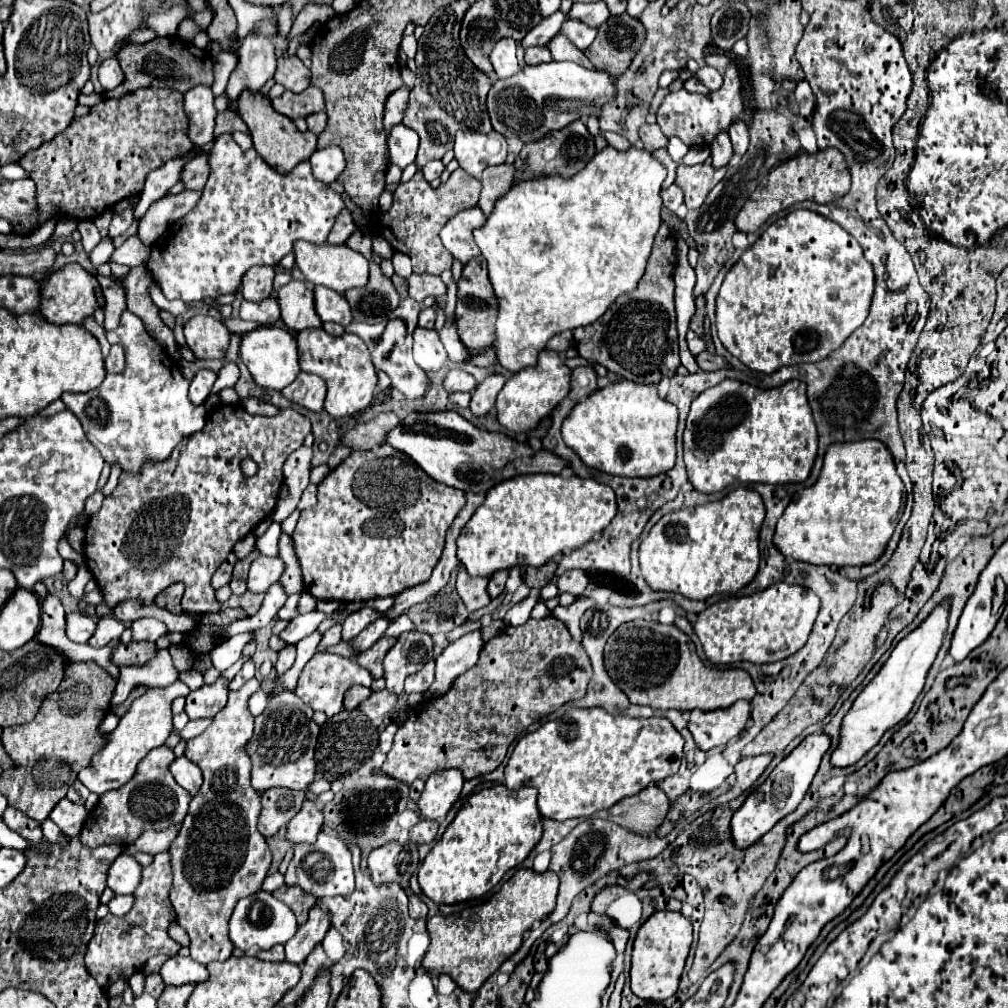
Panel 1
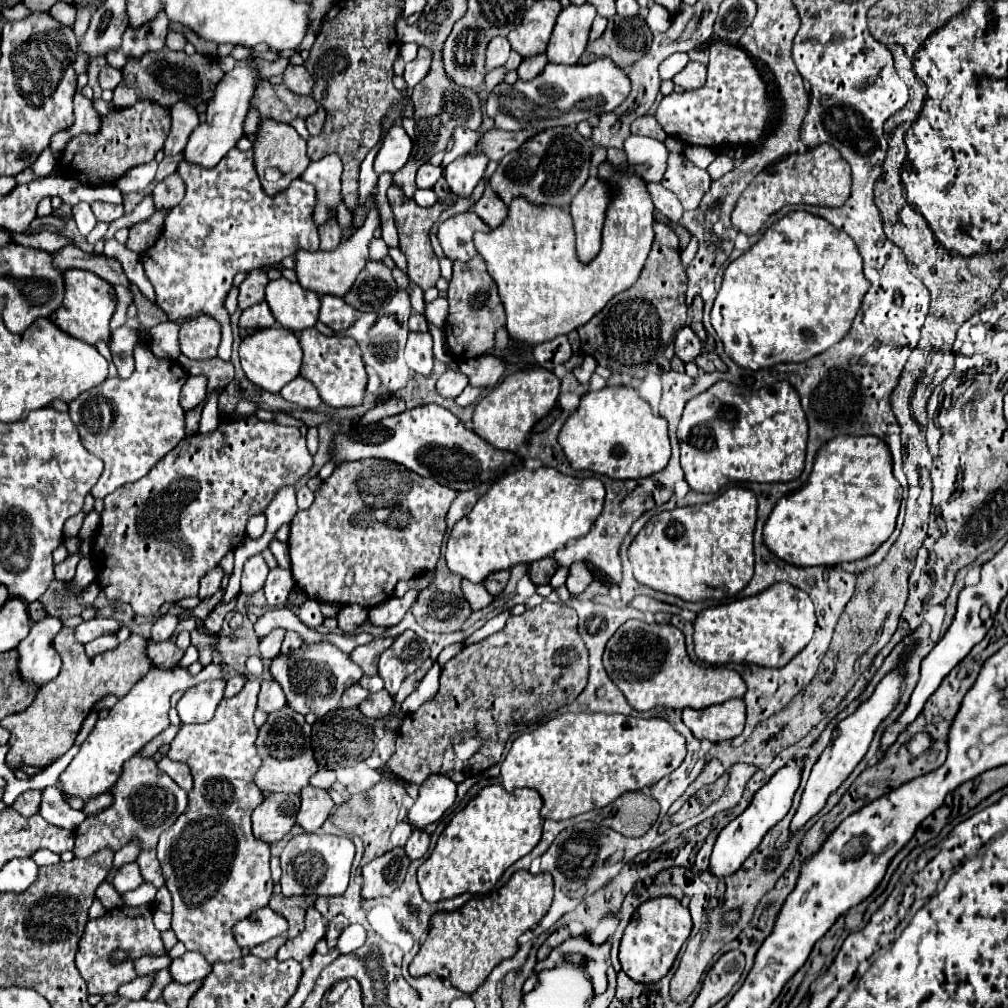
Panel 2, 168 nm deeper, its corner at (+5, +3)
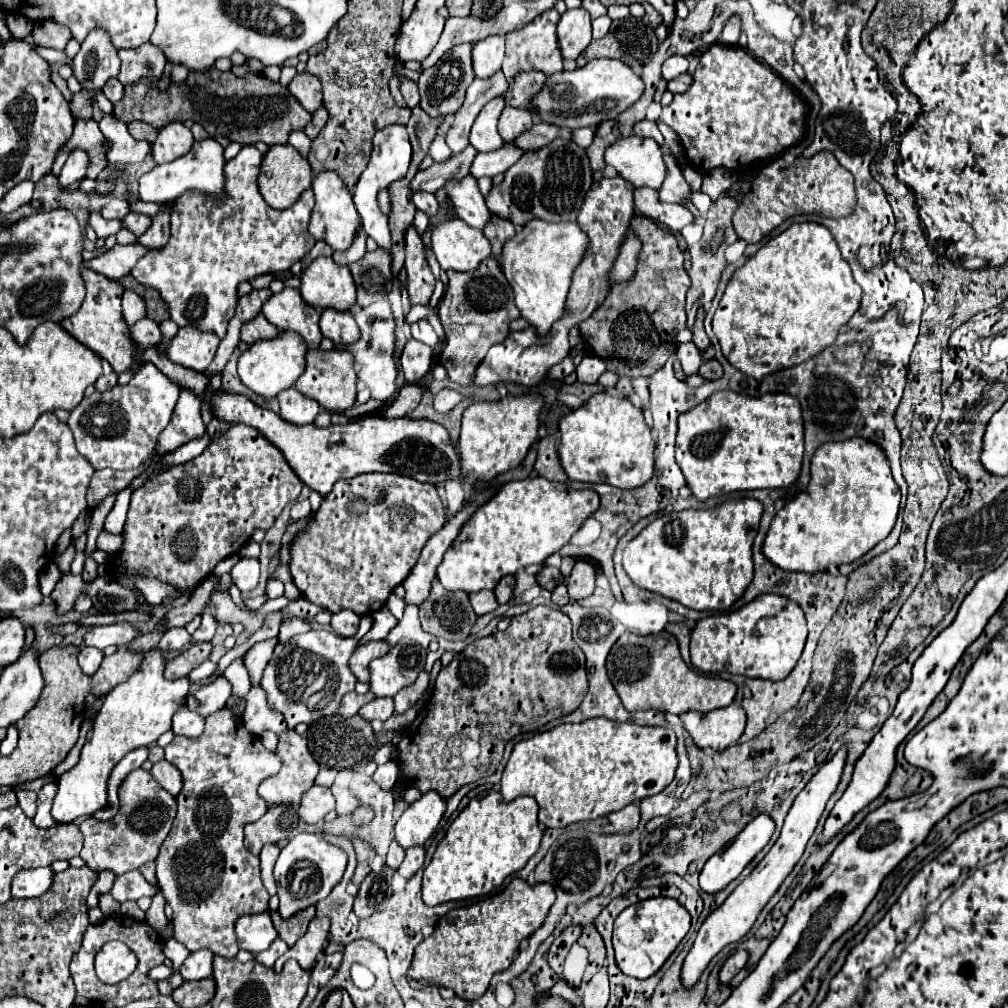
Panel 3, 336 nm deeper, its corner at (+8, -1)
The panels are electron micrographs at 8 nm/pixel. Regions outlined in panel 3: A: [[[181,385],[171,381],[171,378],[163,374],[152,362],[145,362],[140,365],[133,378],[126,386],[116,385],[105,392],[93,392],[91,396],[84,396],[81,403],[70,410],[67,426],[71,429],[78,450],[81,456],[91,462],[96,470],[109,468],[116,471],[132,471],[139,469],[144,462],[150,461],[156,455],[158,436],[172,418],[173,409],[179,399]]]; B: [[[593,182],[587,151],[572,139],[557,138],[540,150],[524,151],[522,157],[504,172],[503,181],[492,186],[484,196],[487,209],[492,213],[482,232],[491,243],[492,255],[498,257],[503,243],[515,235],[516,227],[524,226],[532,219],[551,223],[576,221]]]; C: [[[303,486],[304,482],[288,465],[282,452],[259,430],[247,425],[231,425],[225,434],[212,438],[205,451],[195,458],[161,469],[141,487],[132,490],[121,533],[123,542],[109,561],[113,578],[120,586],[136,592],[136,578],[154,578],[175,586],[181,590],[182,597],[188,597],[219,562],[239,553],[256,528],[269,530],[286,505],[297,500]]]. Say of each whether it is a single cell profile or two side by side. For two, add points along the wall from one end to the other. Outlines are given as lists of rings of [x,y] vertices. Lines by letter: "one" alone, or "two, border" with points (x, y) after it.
A: one
B: two, border (492, 213), (508, 219), (515, 227)
C: one

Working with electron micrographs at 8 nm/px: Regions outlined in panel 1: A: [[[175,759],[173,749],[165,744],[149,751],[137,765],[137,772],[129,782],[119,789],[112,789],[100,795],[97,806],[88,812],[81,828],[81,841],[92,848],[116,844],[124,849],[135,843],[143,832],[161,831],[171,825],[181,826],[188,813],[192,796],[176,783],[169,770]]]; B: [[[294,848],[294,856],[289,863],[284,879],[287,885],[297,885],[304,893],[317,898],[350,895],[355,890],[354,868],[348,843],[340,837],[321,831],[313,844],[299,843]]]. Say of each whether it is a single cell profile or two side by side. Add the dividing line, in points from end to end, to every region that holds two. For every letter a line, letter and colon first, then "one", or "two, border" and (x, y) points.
A: one
B: one

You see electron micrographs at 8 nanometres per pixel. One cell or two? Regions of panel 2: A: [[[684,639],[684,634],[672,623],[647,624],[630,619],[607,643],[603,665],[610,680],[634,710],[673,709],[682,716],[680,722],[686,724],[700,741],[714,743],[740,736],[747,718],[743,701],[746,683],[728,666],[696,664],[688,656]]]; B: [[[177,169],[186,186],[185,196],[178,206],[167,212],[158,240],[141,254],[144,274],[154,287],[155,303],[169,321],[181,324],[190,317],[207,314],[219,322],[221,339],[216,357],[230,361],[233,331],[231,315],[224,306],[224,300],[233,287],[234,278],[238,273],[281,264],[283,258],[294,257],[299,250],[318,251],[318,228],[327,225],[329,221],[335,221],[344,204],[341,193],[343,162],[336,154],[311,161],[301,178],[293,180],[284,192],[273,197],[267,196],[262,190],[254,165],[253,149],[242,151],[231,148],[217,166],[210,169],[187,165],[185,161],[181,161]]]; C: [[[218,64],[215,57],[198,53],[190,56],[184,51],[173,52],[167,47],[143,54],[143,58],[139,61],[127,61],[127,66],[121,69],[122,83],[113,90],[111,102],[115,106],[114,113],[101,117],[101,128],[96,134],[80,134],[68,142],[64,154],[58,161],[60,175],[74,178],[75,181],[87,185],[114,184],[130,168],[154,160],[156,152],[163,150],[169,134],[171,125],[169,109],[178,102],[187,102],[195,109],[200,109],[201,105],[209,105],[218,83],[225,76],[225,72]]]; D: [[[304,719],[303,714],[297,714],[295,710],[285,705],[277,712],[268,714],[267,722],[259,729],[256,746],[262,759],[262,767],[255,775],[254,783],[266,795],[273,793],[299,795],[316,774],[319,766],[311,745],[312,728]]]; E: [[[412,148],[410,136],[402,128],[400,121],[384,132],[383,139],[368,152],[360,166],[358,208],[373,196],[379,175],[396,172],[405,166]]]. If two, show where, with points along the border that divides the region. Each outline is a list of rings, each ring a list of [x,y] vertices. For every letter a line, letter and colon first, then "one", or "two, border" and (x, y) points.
A: two, border (742, 699), (730, 698), (721, 703), (708, 705), (702, 709), (684, 707), (678, 712)
B: two, border (300, 178), (314, 187), (312, 219), (318, 227)
C: two, border (115, 109), (127, 107), (140, 99), (149, 99), (168, 109)
D: one
E: two, border (381, 141), (372, 163), (373, 171), (378, 175)

